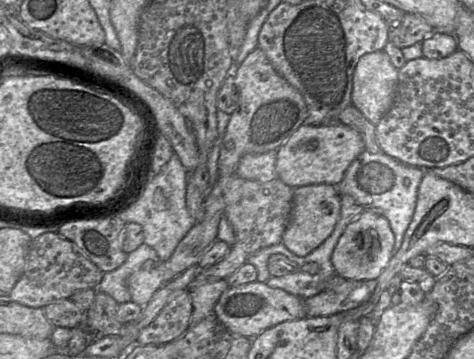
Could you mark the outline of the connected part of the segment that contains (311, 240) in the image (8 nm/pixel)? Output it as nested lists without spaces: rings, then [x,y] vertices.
[[[314,184],[294,188],[291,215],[282,236],[283,244],[295,255],[307,256],[330,236],[338,221],[340,209],[340,195],[335,185]]]

